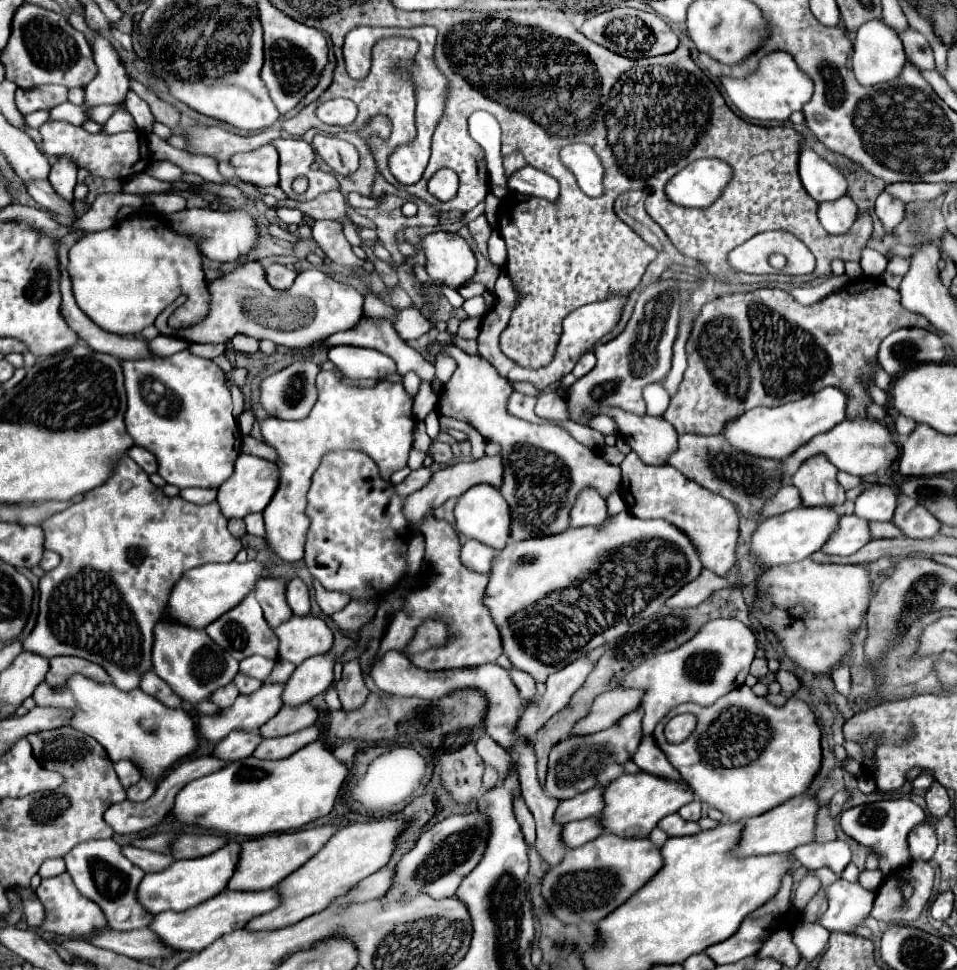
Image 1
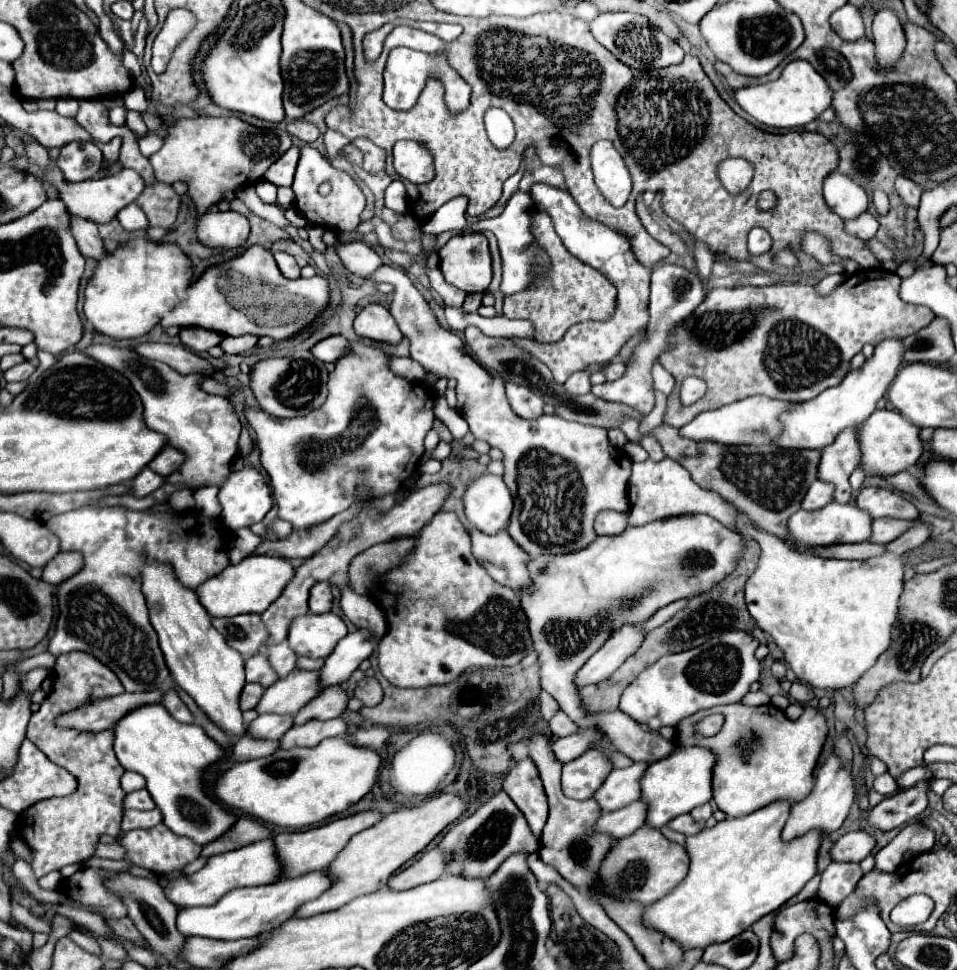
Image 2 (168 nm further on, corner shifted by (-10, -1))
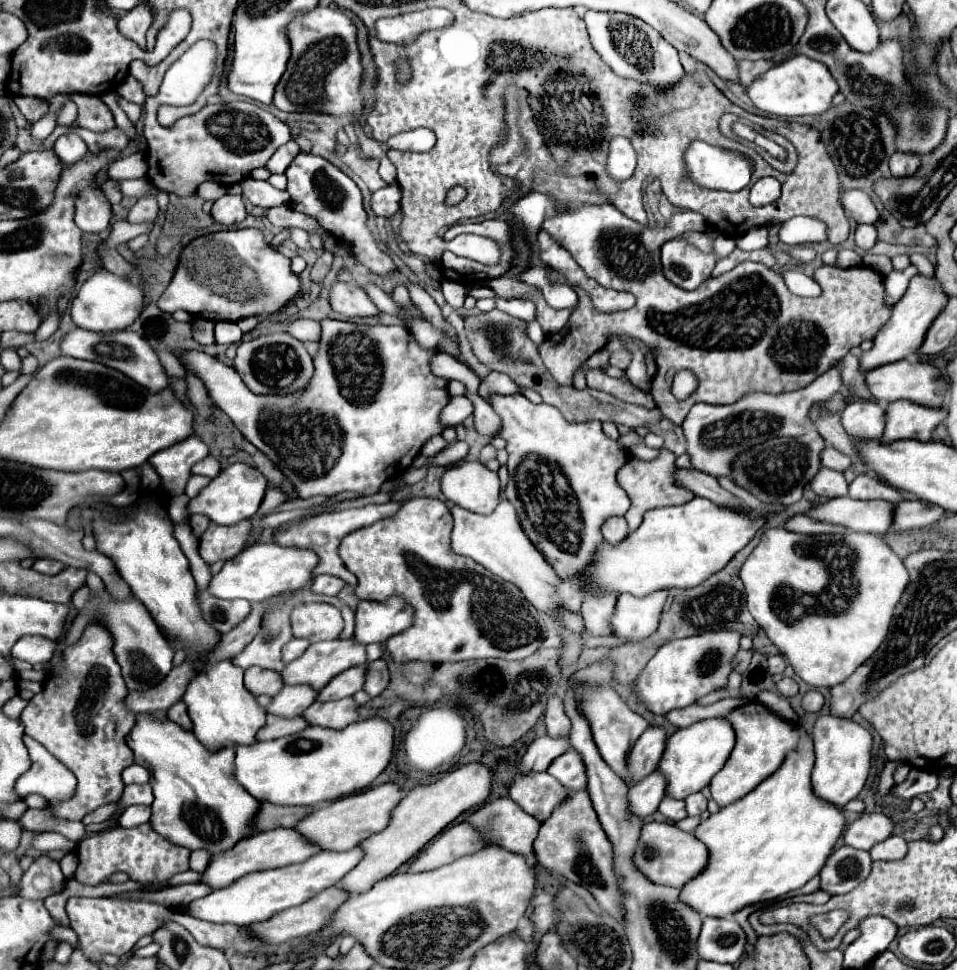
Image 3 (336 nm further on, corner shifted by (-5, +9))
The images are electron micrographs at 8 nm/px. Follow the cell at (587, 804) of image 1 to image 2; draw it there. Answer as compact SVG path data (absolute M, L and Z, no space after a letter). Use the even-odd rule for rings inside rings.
M635 762L629 768L613 770L603 786L593 794L593 800L599 802L601 812L613 812L639 800L639 778L645 768L647 764Z

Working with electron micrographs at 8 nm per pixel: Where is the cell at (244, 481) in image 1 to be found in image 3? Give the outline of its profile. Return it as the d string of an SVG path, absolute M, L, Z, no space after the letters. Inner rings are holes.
M236 462L224 468L196 498L192 498L188 503L190 514L204 514L208 520L220 526L232 526L238 524L240 520L248 520L256 514L266 490L266 478L260 474L260 470Z

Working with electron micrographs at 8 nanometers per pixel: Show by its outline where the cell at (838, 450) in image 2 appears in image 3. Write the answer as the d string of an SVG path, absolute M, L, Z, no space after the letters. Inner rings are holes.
M852 400L842 410L842 426L854 438L880 438L886 406L880 402Z

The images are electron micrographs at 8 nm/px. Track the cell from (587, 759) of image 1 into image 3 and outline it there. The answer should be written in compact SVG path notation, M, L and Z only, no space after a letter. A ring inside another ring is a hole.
M572 748L550 764L548 774L552 774L568 790L586 790L586 768L580 754Z

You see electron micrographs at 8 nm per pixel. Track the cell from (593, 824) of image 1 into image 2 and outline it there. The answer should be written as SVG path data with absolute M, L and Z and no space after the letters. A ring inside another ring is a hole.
M637 800L637 802L631 802L629 806L621 808L621 810L615 810L615 812L607 812L603 814L593 830L595 832L601 832L601 834L607 834L611 838L625 838L629 834L633 834L637 828L641 828L645 824L645 810L647 806Z

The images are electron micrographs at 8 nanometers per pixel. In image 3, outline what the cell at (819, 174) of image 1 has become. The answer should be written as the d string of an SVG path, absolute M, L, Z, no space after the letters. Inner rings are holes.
M844 190L842 192L842 206L844 206L846 214L852 216L858 224L876 224L880 218L870 196L862 190Z

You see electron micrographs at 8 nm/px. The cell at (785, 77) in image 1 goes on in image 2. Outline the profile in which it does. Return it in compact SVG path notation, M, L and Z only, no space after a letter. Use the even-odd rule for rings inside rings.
M791 60L781 76L773 82L747 86L735 90L735 102L751 114L757 122L773 128L797 128L815 120L823 110L831 106L831 90L821 74L807 60Z

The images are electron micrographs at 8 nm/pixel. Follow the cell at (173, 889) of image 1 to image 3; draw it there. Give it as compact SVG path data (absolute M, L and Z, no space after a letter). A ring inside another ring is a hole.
M274 828L274 830L258 832L250 838L240 840L232 850L214 854L210 866L204 872L204 884L210 884L212 888L226 888L250 872L282 868L282 866L290 866L296 862L304 862L310 856L314 856L318 850L320 848L316 848L312 842L308 842L296 828Z

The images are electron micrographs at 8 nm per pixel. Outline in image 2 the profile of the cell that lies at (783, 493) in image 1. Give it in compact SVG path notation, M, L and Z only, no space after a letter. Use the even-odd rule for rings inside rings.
M815 480L809 486L809 490L807 490L807 494L805 494L803 502L801 502L801 508L803 510L817 510L817 508L829 504L831 500L833 500L833 488L831 488L831 484Z

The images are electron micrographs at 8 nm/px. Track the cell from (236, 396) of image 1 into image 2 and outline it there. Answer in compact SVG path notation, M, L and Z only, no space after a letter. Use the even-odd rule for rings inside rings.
M213 377L205 378L205 382L203 382L201 386L203 386L203 390L207 390L209 394L229 396L232 393L227 385L225 386L224 383L217 382Z

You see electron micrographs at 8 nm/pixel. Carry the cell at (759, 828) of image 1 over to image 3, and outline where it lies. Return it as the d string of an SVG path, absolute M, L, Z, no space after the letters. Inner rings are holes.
M826 714L816 720L812 736L816 750L816 764L812 772L814 792L818 792L818 796L826 802L832 802L842 808L846 802L854 800L866 784L872 758L872 734L864 726L848 718Z

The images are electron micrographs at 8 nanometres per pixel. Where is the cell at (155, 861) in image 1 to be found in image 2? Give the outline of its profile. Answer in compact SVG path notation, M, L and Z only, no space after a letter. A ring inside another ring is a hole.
M97 844L95 856L99 858L111 858L111 860L123 860L125 858L125 848L121 844Z

